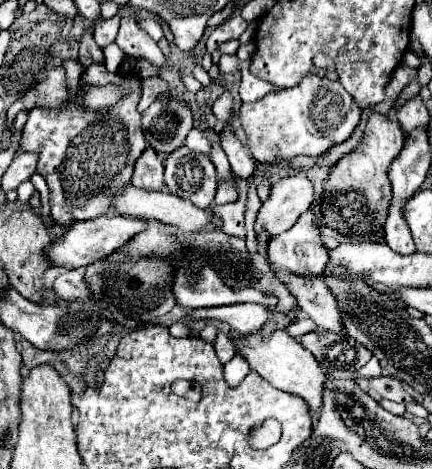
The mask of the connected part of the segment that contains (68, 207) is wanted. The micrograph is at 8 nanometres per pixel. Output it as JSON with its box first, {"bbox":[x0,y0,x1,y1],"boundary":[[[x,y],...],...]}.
{"bbox":[21,64,147,226],"boundary":[[[91,64],[85,68],[81,82],[87,88],[107,86],[107,84],[125,86],[129,94],[125,94],[125,98],[121,98],[109,110],[83,108],[81,96],[71,98],[59,110],[33,108],[29,110],[29,118],[21,138],[23,150],[39,152],[37,172],[47,180],[47,186],[51,192],[49,194],[51,218],[61,226],[69,226],[75,220],[89,220],[89,218],[107,214],[111,206],[109,192],[129,184],[133,166],[137,158],[143,154],[143,150],[147,148],[147,142],[141,130],[141,114],[137,112],[137,104],[141,98],[141,82],[137,74],[107,72],[105,64]]]}

